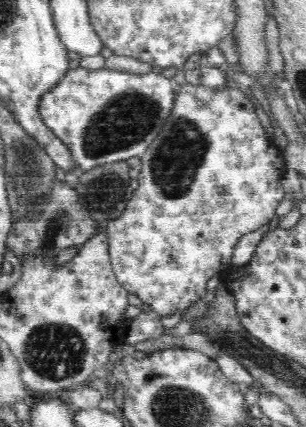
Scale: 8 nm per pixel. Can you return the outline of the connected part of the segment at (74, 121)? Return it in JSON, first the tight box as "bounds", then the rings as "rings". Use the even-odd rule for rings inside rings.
{"bounds":[39,68,176,173],"rings":[[[111,68],[70,69],[39,101],[39,115],[64,144],[75,162],[76,173],[141,156],[160,134],[176,96],[172,79],[162,74],[115,71]]]}

